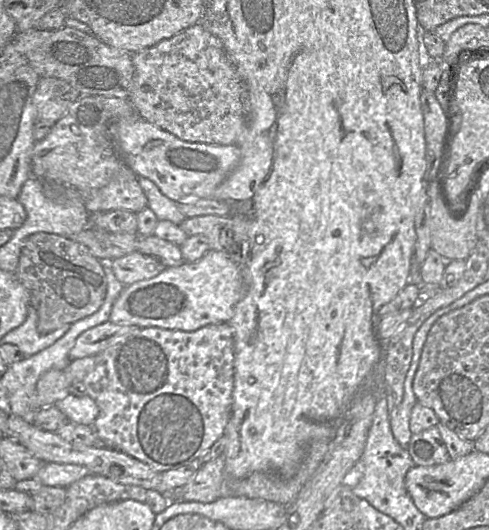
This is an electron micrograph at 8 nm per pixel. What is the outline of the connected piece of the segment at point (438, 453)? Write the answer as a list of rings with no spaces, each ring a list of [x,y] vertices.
[[[436,426],[412,434],[408,452],[415,465],[419,466],[434,466],[451,460]]]

